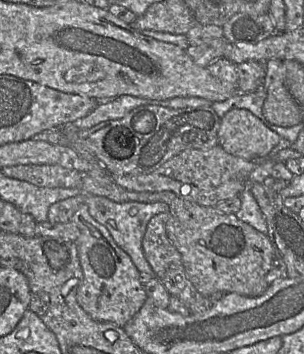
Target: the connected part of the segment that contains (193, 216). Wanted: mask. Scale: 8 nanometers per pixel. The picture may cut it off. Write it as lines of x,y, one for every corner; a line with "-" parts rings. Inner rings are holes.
65,124
59,129
68,139
69,147
89,164
89,170
82,175
79,186
83,194
106,197
117,203
164,202
169,206
169,219
165,226
167,237
180,253
186,275
201,295
208,299
225,293
257,297
267,290
266,275
275,258
275,250
267,234
239,220
236,214
225,214
215,207
188,202
171,191
135,192
120,187
81,142
76,124

